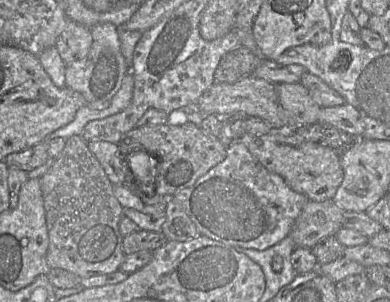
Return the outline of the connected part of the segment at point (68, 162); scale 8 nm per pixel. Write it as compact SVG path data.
M82 135L66 139L64 149L39 180L49 240L46 255L48 266L71 272L80 279L117 271L125 256L122 246L123 236L119 231L124 208L115 198L113 184L96 157L88 149L88 142Z

